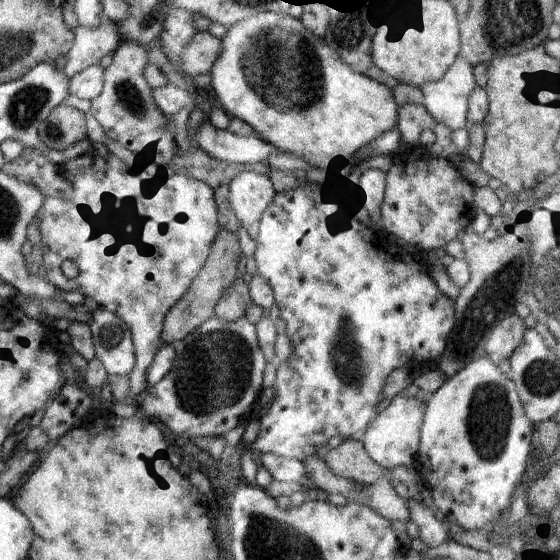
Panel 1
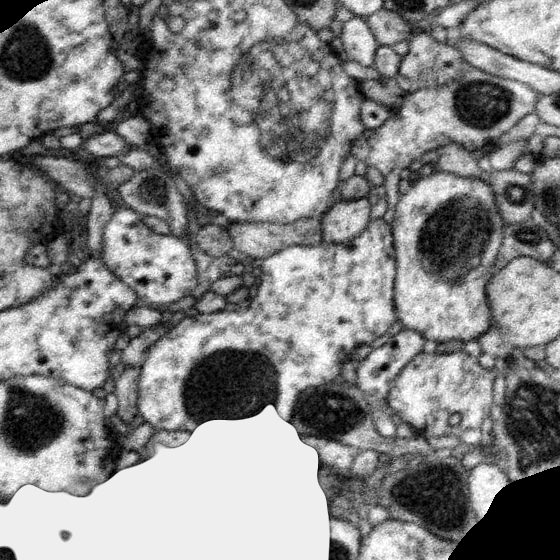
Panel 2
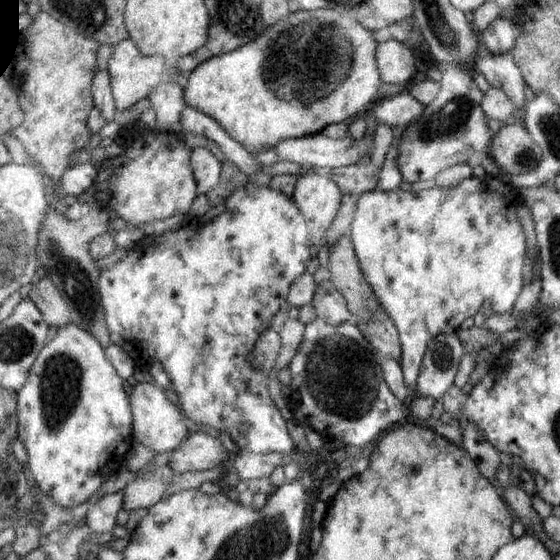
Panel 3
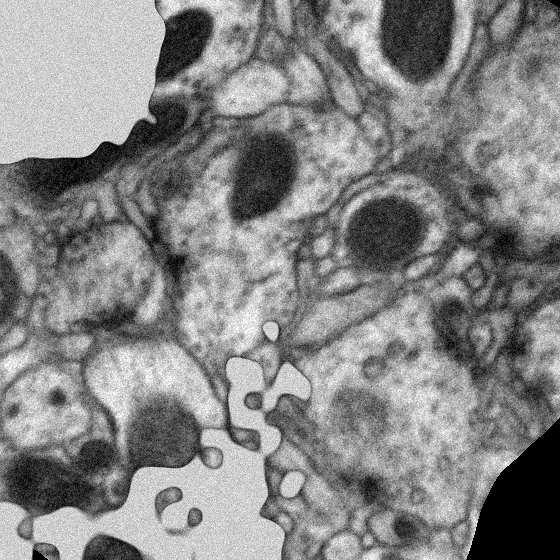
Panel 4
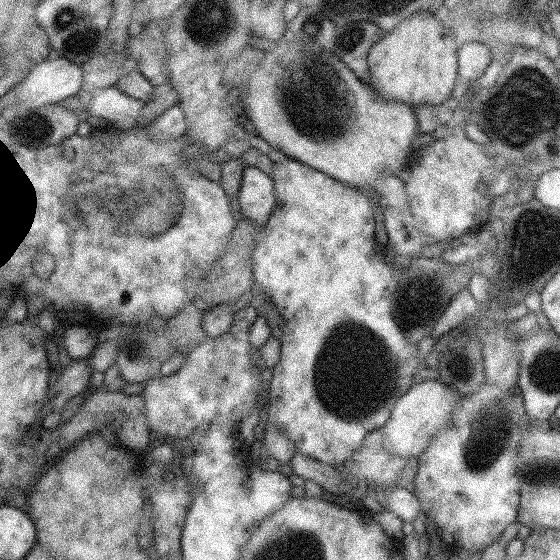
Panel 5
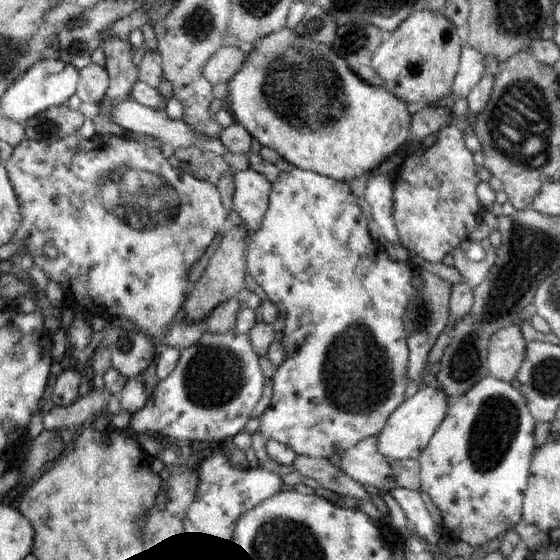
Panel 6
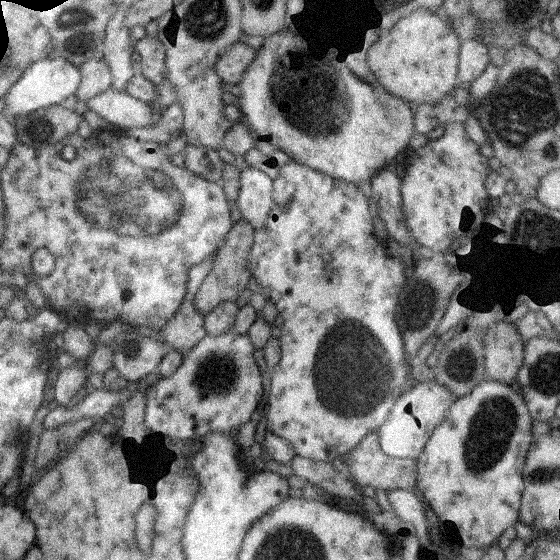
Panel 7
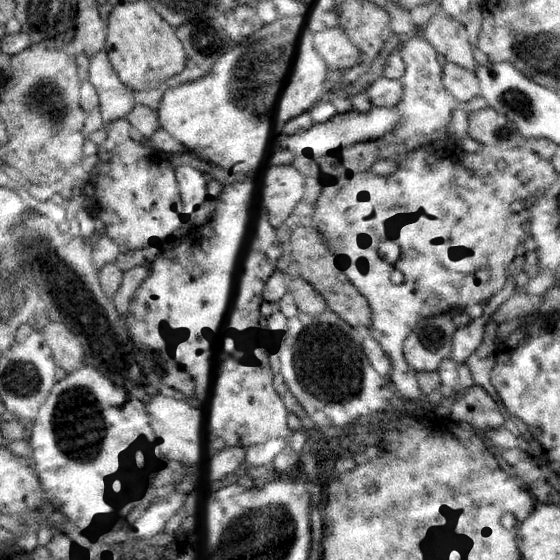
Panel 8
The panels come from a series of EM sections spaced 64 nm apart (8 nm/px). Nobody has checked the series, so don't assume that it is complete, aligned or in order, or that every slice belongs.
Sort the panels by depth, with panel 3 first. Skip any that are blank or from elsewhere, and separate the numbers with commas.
3, 1, 8, 4, 6, 7, 5, 2

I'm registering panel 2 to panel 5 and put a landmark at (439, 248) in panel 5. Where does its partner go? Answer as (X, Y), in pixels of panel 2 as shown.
(381, 407)

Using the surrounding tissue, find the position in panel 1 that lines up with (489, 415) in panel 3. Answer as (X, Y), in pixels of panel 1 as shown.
(50, 384)

